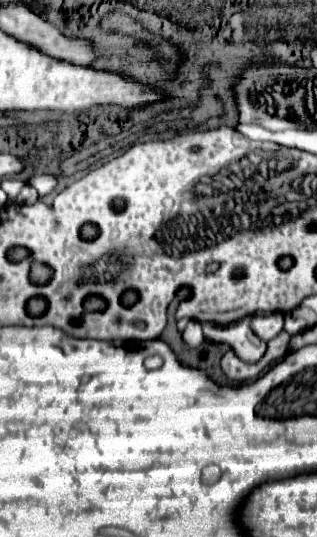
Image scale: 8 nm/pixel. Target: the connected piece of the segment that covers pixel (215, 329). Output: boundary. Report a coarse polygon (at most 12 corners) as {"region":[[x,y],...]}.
{"region":[[250,316],[236,324],[202,324],[208,340],[230,344],[244,362],[266,352],[250,328]]}

